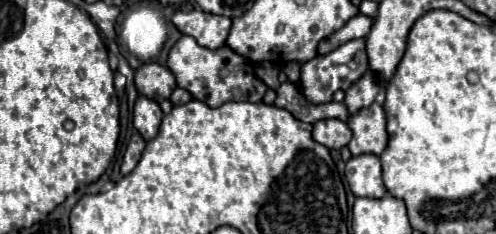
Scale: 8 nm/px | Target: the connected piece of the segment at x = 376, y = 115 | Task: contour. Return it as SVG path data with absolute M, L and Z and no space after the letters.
M378 103L360 109L356 115L348 119L348 125L352 129L352 141L348 143L348 149L354 157L364 153L372 153L376 157L382 155L382 151L388 145L388 133L386 115Z

